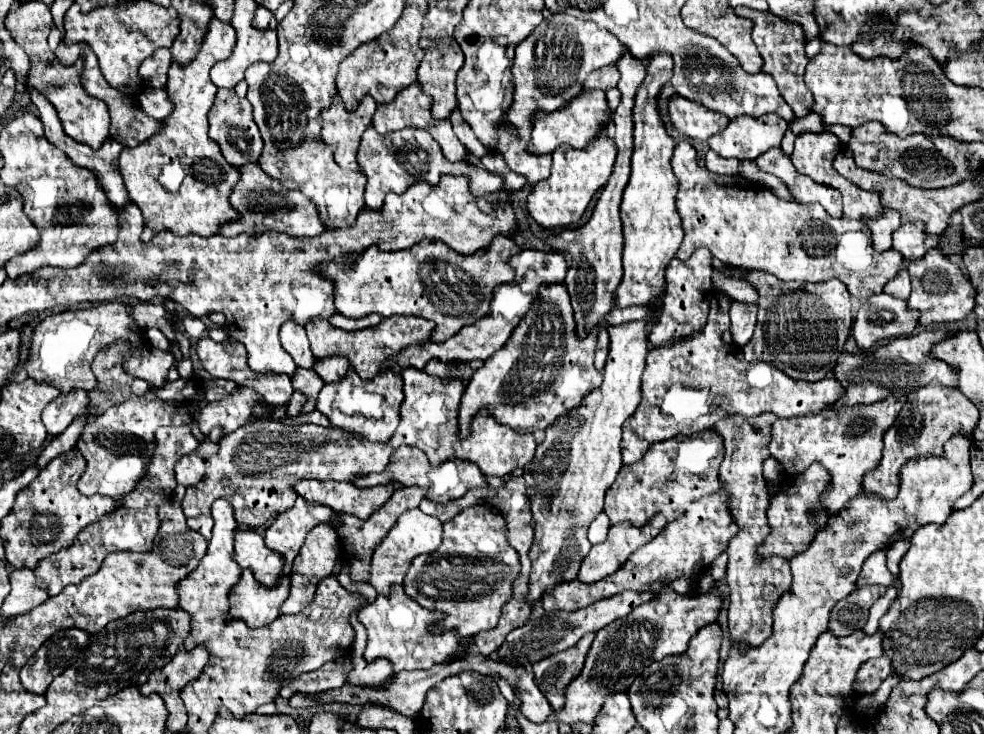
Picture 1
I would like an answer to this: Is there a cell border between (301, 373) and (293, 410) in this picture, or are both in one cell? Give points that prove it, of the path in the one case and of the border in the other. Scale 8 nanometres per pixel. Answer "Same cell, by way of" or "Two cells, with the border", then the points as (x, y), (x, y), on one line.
Two cells, with the border (295, 391), (304, 394), (306, 399), (306, 403), (302, 408), (301, 414)

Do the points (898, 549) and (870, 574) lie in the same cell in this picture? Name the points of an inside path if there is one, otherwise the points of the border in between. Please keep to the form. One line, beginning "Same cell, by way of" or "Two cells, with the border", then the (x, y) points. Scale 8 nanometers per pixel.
Two cells, with the border (885, 551), (885, 553), (887, 554), (887, 565), (890, 569), (890, 572), (892, 574), (899, 575)

